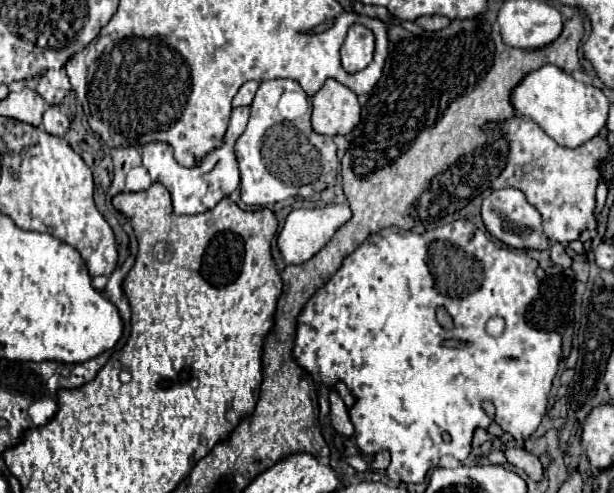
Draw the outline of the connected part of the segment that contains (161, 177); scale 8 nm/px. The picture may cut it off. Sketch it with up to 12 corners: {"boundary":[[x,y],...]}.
{"boundary":[[249,107],[231,113],[223,145],[195,167],[167,143],[143,145],[143,165],[167,187],[175,215],[213,209],[239,187],[235,141]]}

